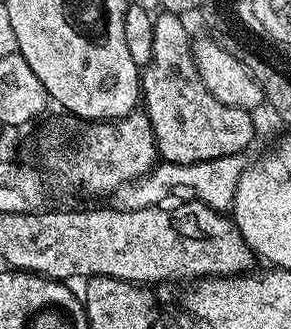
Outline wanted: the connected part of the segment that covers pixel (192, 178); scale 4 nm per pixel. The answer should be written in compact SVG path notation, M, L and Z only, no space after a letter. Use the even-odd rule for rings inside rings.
M241 155L219 157L215 161L198 163L158 162L149 174L120 187L112 196L111 203L120 211L160 207L170 201L192 201L202 203L222 213L228 212L233 205L237 178L245 170L247 163Z

